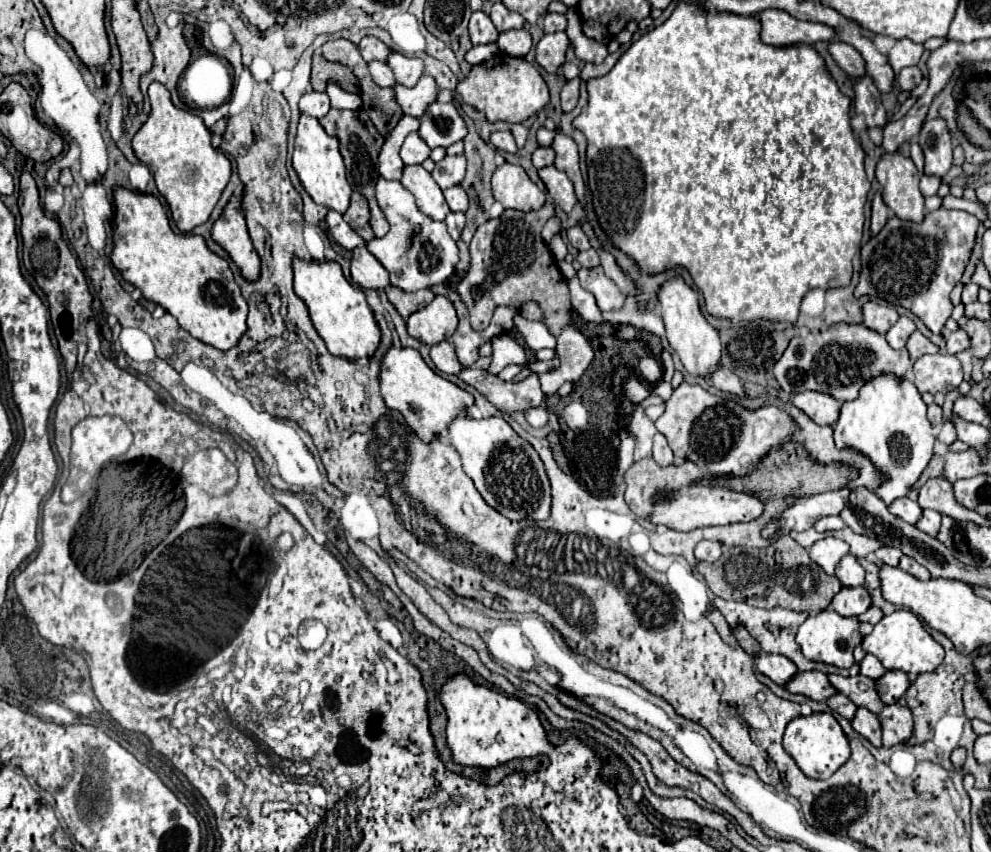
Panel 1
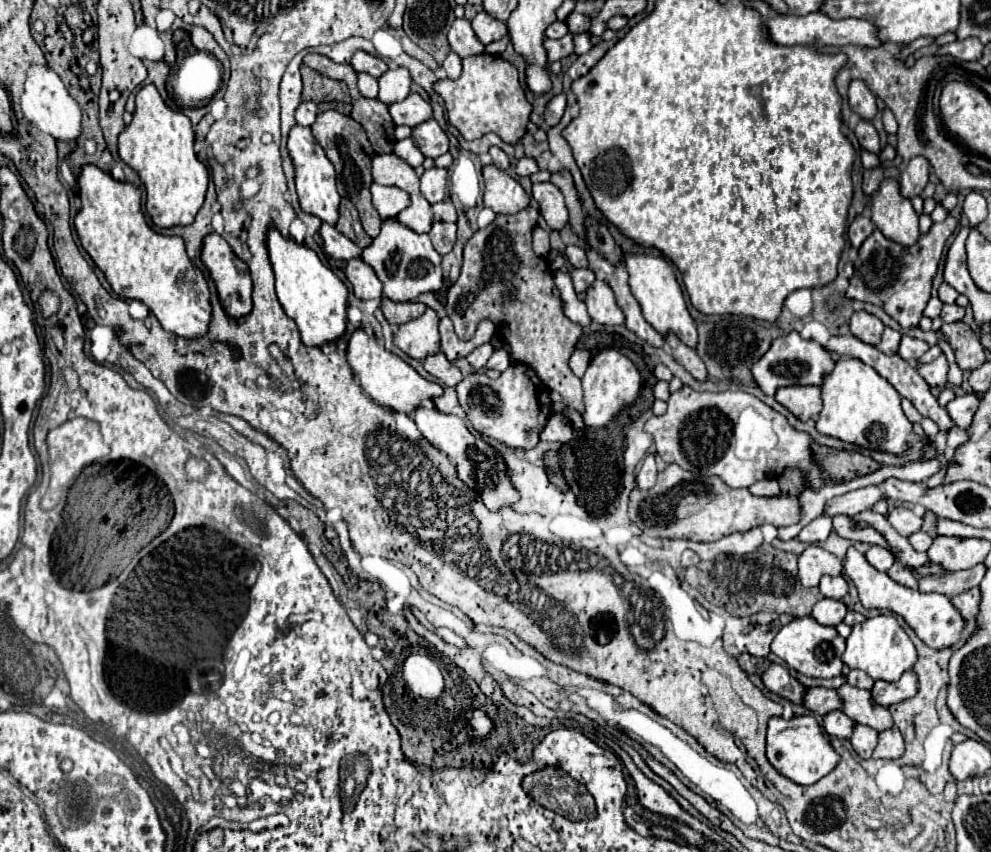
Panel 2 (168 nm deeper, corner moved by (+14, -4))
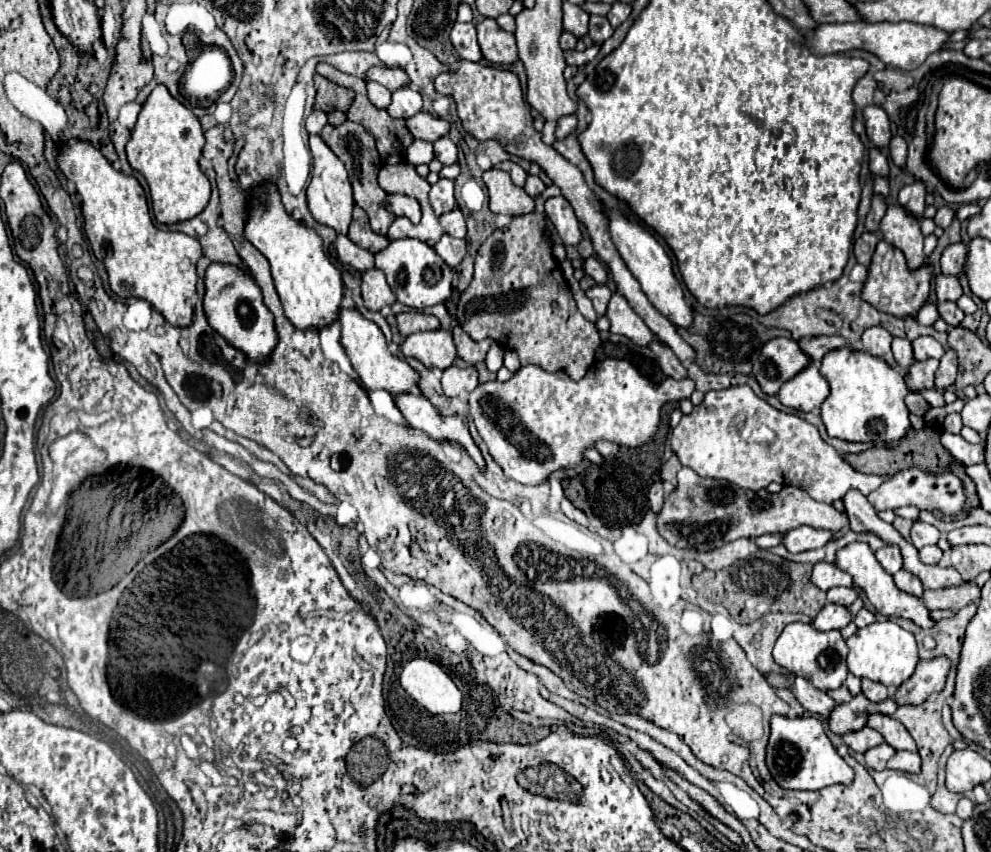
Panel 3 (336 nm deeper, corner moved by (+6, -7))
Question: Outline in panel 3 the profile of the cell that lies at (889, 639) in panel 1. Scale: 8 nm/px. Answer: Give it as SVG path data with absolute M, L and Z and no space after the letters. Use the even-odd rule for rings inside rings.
M887 620L887 622L873 622L865 628L859 628L851 638L847 638L849 656L847 656L847 668L857 678L867 678L885 684L887 688L901 686L911 674L915 672L915 666L919 664L917 656L917 642L911 632L903 630L899 624Z

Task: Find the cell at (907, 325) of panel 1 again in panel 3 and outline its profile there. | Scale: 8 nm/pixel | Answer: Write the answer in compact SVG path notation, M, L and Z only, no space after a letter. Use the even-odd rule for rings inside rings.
M893 338L893 356L901 368L909 368L915 362L913 348L907 338Z

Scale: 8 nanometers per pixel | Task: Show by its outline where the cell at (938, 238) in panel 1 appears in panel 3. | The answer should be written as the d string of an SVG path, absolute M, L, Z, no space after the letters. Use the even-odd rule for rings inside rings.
M879 240L877 250L873 254L873 262L869 266L865 288L861 292L863 300L867 300L871 306L875 306L881 312L893 314L897 318L905 318L905 316L913 316L927 302L929 288L931 288L931 268L929 266L921 266L919 270L911 272L905 264L905 256L897 248L887 244L885 240Z

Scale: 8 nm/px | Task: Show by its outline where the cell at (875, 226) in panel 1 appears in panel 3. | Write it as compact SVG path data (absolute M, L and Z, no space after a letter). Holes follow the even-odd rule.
M863 232L863 236L857 238L855 244L853 244L853 254L857 258L857 264L869 268L869 262L871 262L871 256L875 252L875 246L877 246L877 236L871 234L871 232Z

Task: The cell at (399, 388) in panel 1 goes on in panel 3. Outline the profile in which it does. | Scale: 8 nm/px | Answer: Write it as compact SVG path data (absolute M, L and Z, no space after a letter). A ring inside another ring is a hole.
M341 308L337 322L341 324L341 346L343 346L345 354L349 356L351 366L359 374L365 388L369 388L369 390L381 388L391 394L403 394L403 392L409 392L413 386L417 386L419 374L405 360L393 356L387 350L385 336L375 322L363 318L357 308Z

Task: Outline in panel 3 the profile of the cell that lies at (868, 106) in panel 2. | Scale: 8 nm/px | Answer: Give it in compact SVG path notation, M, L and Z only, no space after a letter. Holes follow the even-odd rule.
M871 104L863 110L863 116L865 116L865 128L867 128L867 136L869 136L871 144L877 146L879 150L887 152L889 140L891 140L891 130L889 130L889 118L887 118L885 110Z

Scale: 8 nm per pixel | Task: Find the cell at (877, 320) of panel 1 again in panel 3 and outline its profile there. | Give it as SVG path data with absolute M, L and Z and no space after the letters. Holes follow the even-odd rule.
M879 326L867 328L861 338L865 352L885 360L891 368L897 368L897 362L893 362L893 354L891 354L891 340L893 336L885 328L879 328Z

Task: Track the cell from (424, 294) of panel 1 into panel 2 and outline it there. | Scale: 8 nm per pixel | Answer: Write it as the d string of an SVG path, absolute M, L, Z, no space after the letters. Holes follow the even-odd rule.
M383 297L383 301L381 301L381 311L383 311L385 319L387 319L391 325L401 325L401 323L407 323L407 321L419 317L419 315L425 311L425 305L423 305L423 303L417 303L417 301L395 303L395 301Z

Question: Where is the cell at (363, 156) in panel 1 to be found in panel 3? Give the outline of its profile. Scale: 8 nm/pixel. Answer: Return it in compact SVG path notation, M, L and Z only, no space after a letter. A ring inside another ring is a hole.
M345 120L341 126L327 124L321 132L321 138L345 162L345 168L349 172L349 180L353 184L355 204L367 212L369 222L371 222L371 230L385 236L391 222L395 220L395 214L391 210L387 210L387 206L385 206L387 192L377 184L377 172L381 168L381 158L379 158L377 148L375 148L375 138L361 124L355 124L351 120Z

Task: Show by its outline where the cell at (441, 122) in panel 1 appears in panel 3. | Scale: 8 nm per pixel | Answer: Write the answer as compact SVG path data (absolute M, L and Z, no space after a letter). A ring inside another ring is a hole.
M447 136L439 138L433 146L435 146L435 158L441 164L455 164L457 162L457 146Z

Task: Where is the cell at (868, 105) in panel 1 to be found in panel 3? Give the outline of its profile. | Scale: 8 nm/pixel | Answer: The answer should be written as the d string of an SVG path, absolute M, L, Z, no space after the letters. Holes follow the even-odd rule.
M871 148L869 152L869 170L873 176L889 176L889 162L887 162L887 156L879 150L879 148Z

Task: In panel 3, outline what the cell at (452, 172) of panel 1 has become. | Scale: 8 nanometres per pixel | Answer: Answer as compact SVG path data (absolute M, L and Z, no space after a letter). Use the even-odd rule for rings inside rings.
M441 178L437 184L433 184L429 192L429 202L437 216L453 210L457 206L455 196L453 196L453 182L447 178Z

